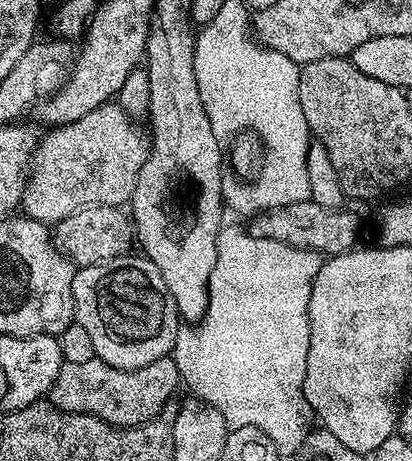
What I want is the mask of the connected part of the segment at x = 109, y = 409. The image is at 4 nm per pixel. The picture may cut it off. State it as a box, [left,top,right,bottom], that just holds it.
[48,357,180,426]

